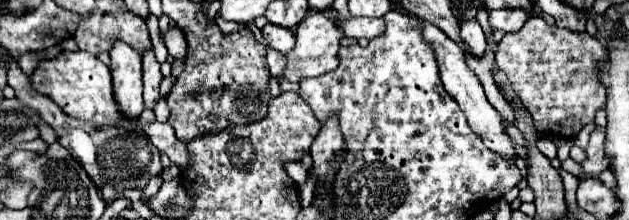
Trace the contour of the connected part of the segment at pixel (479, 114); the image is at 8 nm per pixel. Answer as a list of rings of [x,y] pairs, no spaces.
[[[423,20],[423,26],[425,26],[425,40],[433,46],[435,50],[435,58],[437,58],[437,64],[439,64],[439,76],[441,76],[441,82],[443,82],[443,88],[447,90],[447,94],[451,98],[455,98],[455,102],[459,104],[459,108],[465,112],[467,116],[467,124],[471,126],[471,130],[483,140],[483,144],[495,152],[497,156],[505,158],[505,160],[515,160],[517,154],[515,154],[515,144],[513,140],[507,136],[505,128],[503,128],[503,118],[501,114],[489,104],[485,92],[483,92],[483,86],[479,82],[479,78],[473,74],[473,70],[465,64],[465,54],[463,50],[459,48],[457,42],[453,42],[447,34],[443,34],[441,30],[437,30],[437,26],[429,24]]]

